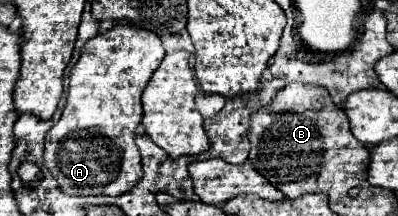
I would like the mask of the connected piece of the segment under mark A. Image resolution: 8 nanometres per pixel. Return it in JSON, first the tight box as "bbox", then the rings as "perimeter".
{"bbox":[44,24,164,196],"perimeter":[[[116,24],[104,34],[94,36],[86,42],[86,50],[82,52],[76,66],[70,70],[70,88],[66,106],[62,110],[62,118],[50,128],[46,134],[46,150],[44,150],[44,166],[58,180],[58,186],[64,194],[70,196],[86,196],[86,194],[106,194],[120,196],[132,186],[136,186],[142,178],[140,150],[134,144],[134,130],[142,120],[142,102],[140,96],[152,78],[154,70],[160,66],[164,58],[164,46],[160,36],[134,28],[132,24]]]}

